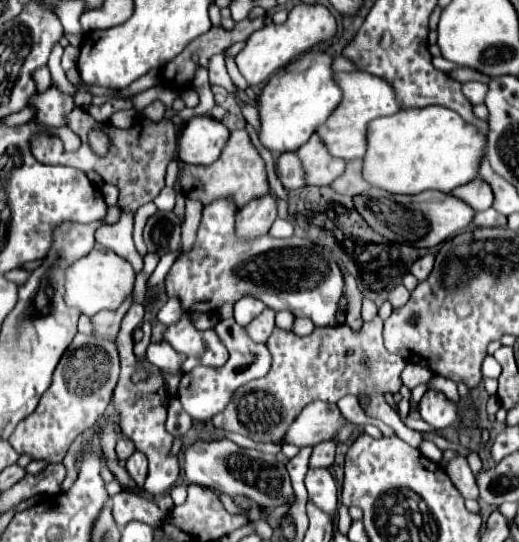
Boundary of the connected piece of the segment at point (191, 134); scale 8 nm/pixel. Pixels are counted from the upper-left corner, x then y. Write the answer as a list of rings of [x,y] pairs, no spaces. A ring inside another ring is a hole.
[[[192,117],[178,135],[180,159],[190,165],[210,165],[220,159],[228,135],[230,131],[220,121],[212,117]]]

